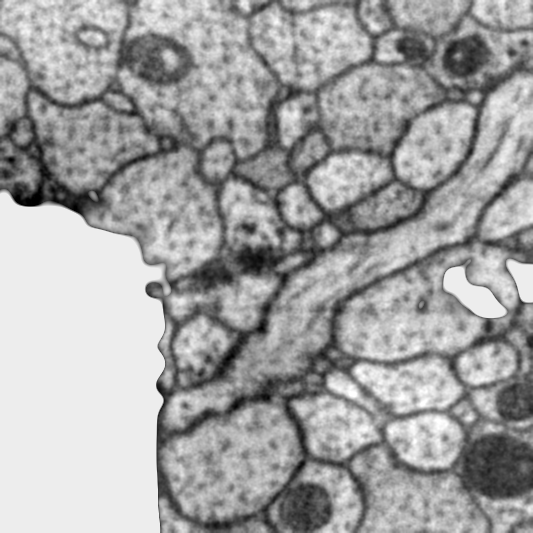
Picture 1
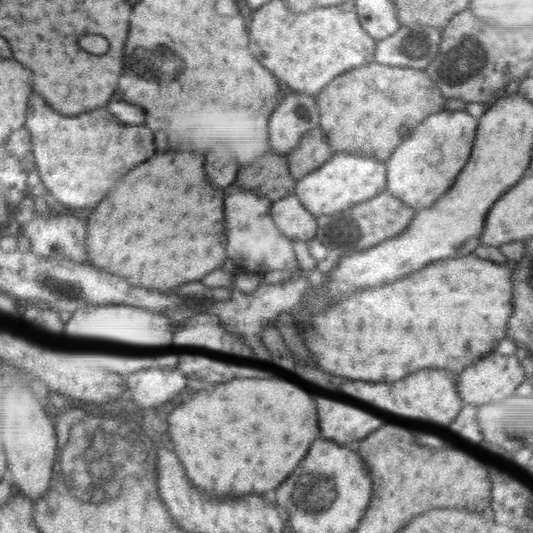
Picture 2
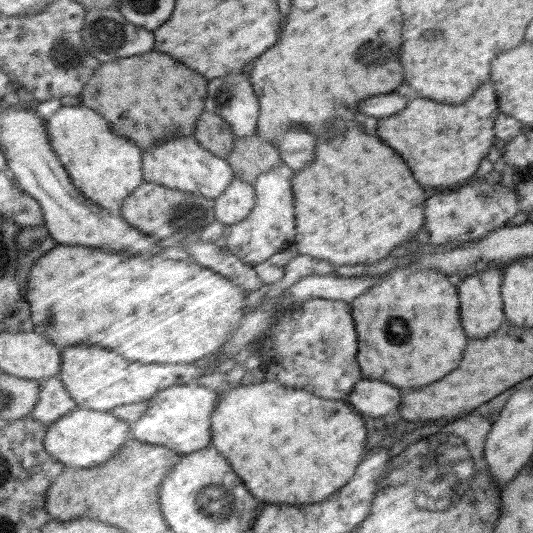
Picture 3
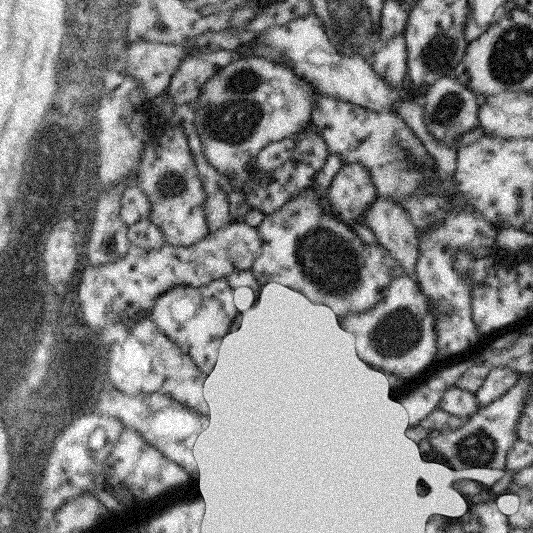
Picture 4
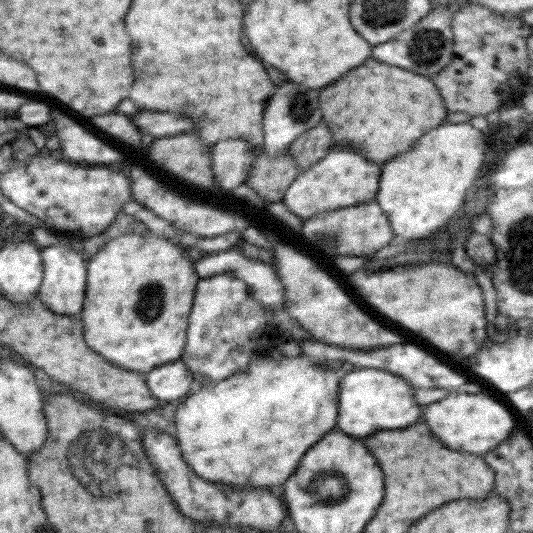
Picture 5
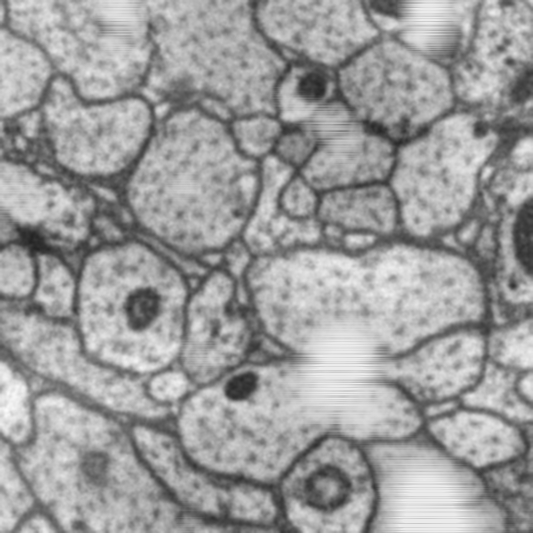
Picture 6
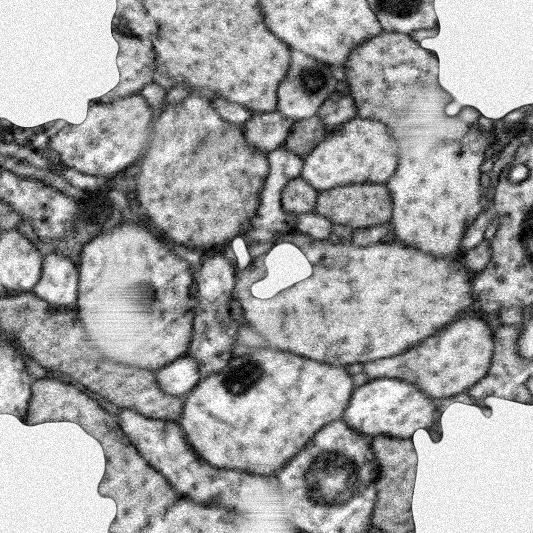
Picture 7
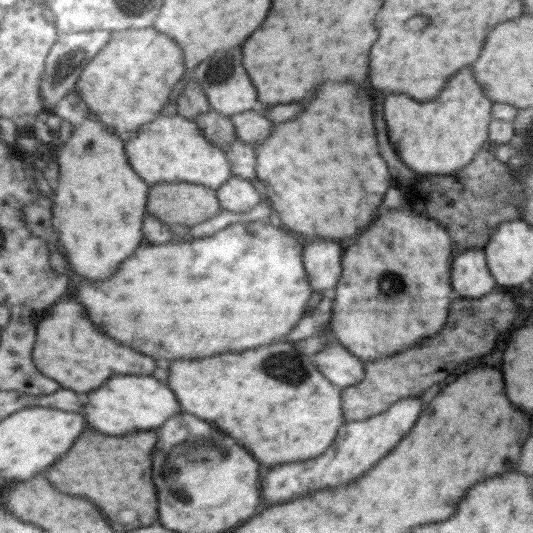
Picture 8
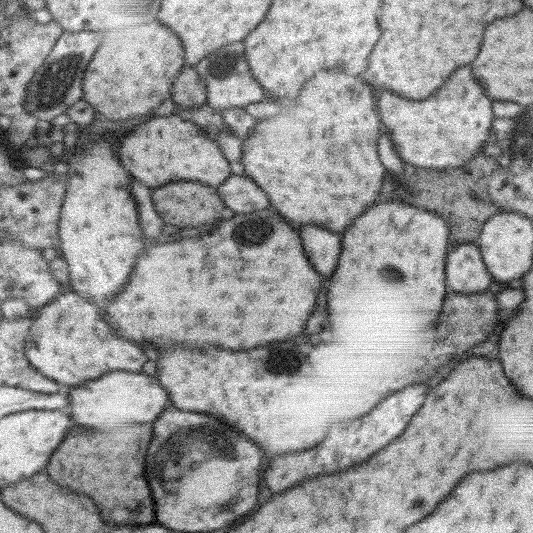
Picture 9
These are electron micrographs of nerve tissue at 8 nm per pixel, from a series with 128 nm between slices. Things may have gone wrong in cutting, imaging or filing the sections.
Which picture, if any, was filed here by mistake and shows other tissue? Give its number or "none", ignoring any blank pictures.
4

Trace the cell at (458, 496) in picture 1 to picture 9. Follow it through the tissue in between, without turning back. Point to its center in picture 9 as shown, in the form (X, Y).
(108, 466)

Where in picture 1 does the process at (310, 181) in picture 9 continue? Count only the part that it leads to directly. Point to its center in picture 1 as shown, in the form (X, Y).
(156, 222)

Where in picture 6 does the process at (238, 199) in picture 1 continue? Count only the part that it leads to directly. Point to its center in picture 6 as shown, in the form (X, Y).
(270, 230)

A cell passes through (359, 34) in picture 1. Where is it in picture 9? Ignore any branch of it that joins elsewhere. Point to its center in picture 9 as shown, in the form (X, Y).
(212, 0)

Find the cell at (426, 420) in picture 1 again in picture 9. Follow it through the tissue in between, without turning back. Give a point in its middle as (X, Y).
(14, 448)

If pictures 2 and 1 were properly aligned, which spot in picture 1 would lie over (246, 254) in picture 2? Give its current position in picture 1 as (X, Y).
(250, 240)

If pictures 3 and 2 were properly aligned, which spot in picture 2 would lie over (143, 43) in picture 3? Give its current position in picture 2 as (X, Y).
(387, 49)

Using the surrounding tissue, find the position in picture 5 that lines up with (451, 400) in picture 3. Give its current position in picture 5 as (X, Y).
(88, 389)

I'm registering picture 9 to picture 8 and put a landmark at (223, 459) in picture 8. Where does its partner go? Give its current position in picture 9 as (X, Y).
(223, 459)

